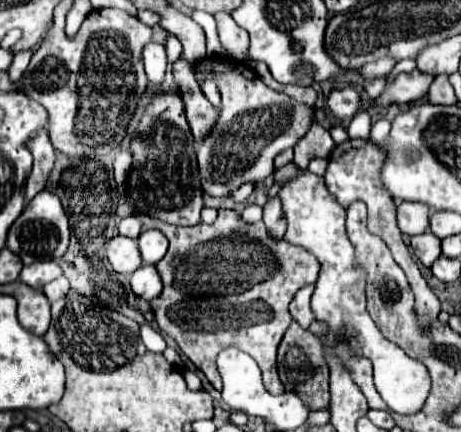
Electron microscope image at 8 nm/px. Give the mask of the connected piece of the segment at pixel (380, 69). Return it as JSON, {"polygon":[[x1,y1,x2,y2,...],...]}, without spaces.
{"polygon":[[384,56,384,58,380,58,380,60,372,62,372,64,368,64,368,66,362,66,362,68,360,68,360,76,362,76,364,80,384,78,384,76,388,76,388,74,392,72,394,66,396,66,396,60]]}

